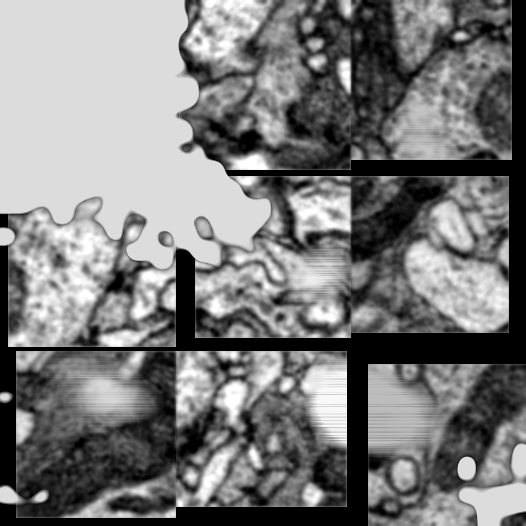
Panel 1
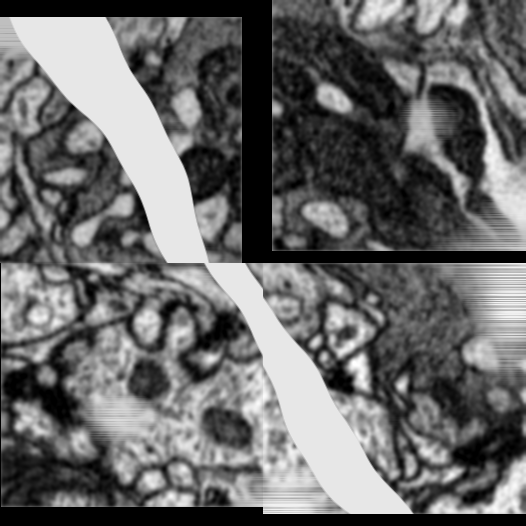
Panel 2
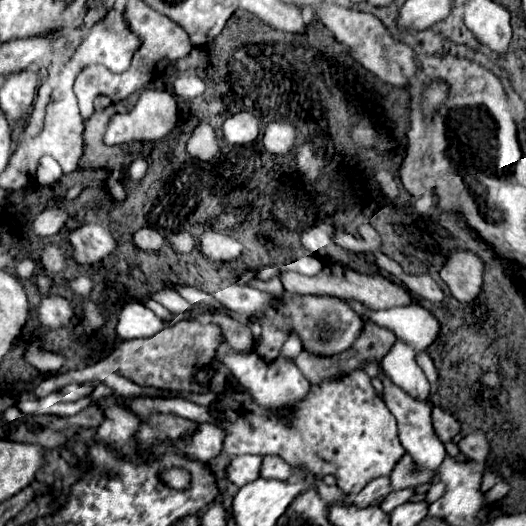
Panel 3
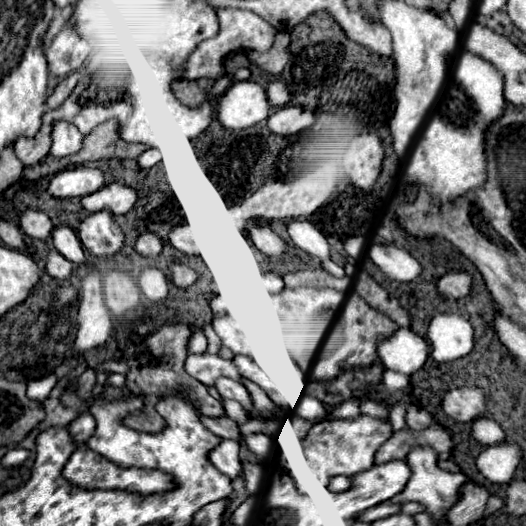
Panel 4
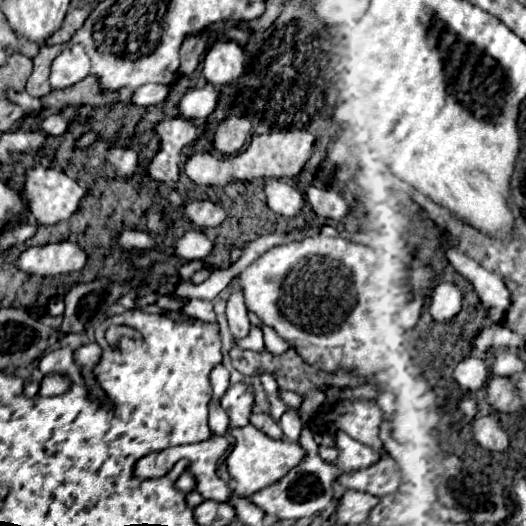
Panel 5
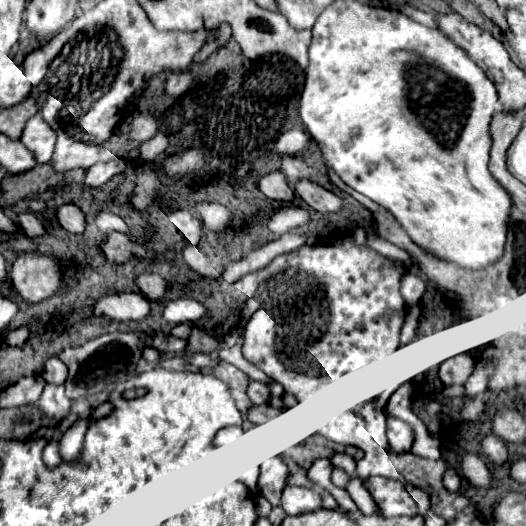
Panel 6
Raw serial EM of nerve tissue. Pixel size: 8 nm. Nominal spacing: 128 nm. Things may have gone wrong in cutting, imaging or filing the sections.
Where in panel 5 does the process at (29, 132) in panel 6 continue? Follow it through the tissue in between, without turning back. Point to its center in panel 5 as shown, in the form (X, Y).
(71, 67)

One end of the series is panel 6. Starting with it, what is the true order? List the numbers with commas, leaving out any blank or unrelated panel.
6, 5, 4, 3, 2, 1

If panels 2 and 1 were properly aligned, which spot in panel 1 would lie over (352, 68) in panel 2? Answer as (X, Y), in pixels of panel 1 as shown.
(407, 205)

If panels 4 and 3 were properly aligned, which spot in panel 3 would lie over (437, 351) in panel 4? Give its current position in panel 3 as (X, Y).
(450, 337)

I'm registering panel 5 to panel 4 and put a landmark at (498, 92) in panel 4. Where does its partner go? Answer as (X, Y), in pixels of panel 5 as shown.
(515, 60)

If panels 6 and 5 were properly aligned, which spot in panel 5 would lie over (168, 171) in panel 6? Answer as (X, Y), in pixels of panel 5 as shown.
(208, 139)

